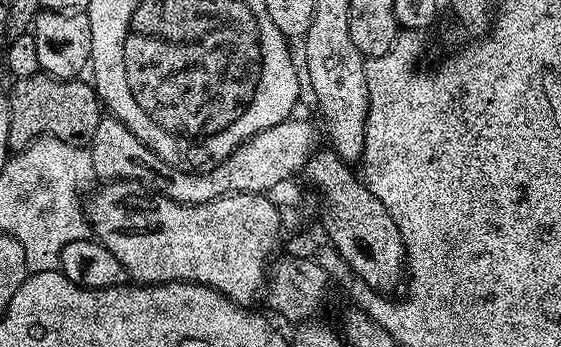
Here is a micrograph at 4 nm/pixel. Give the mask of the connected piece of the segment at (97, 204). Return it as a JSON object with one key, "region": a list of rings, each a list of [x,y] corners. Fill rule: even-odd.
{"region":[[[116,179],[107,181],[102,184],[103,187],[99,191],[99,195],[95,195],[85,203],[87,220],[90,223],[90,230],[93,232],[94,238],[105,245],[105,249],[109,249],[109,253],[113,253],[113,257],[117,257],[117,261],[121,261],[121,265],[127,270],[128,276],[134,282],[140,285],[149,283],[200,283],[206,287],[216,287],[225,297],[229,297],[235,303],[240,305],[251,305],[255,298],[264,290],[265,284],[269,279],[269,264],[272,262],[275,250],[279,247],[279,231],[281,232],[281,211],[275,208],[275,203],[266,194],[250,195],[249,193],[237,193],[236,195],[223,195],[220,199],[213,201],[205,201],[204,203],[196,203],[188,205],[178,203],[172,199],[156,197],[148,188],[141,183],[136,183],[133,179]]]}

